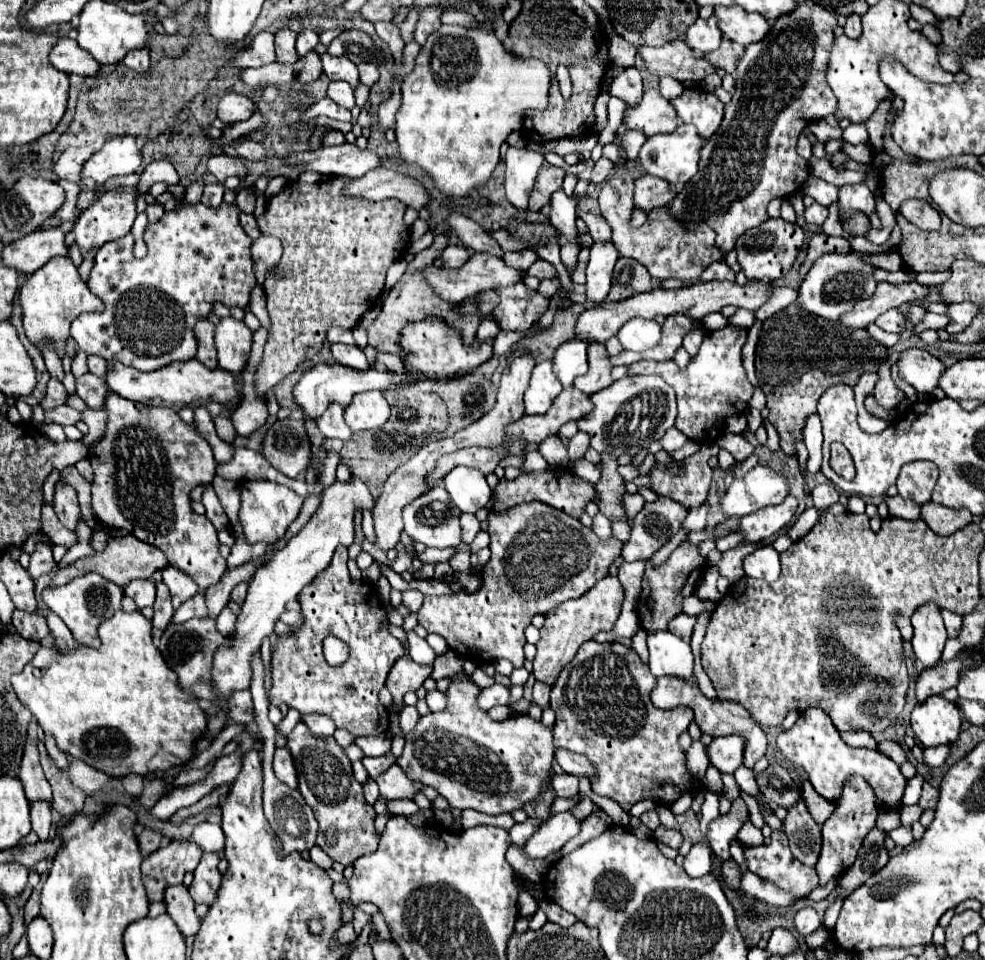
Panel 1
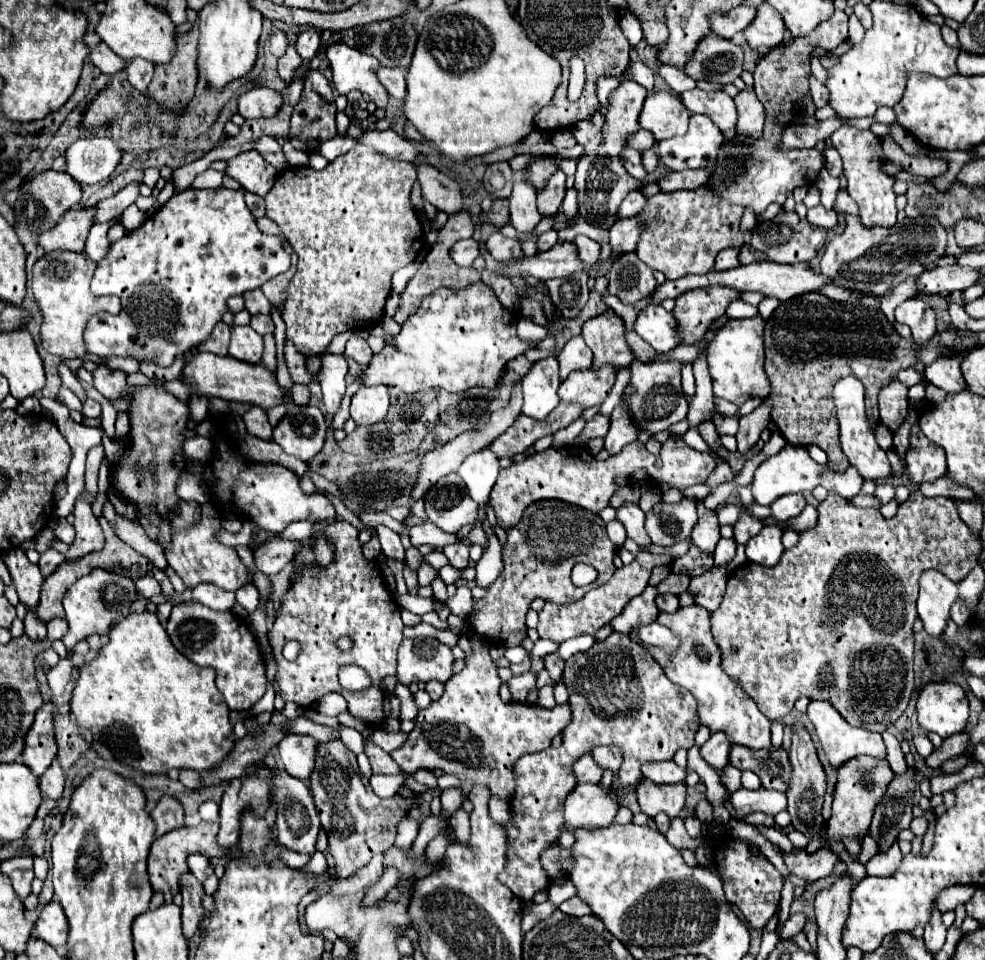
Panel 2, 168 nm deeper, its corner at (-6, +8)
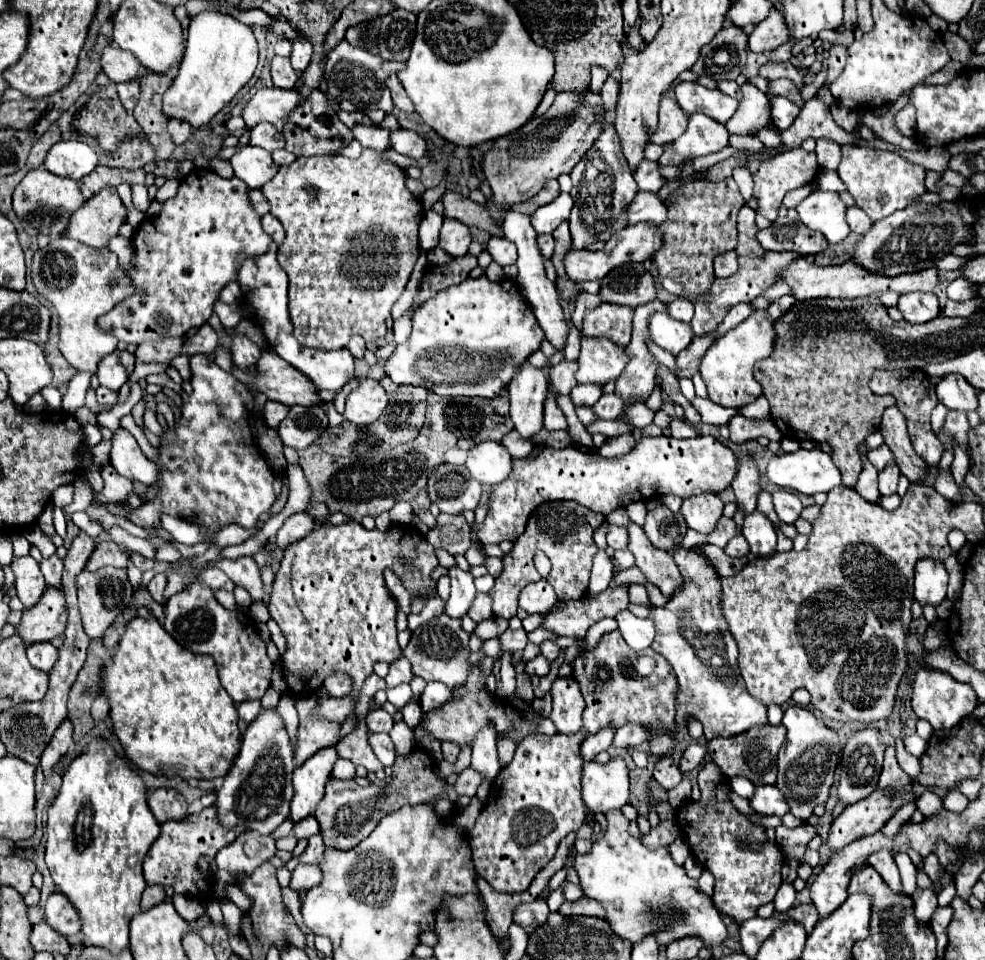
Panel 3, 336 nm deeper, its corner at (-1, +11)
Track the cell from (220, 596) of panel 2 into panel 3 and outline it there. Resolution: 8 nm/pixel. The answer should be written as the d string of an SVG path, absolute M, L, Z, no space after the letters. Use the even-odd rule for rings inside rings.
M207 568L207 570L199 576L199 580L201 580L205 586L209 586L211 590L223 588L223 590L227 590L227 592L233 592L233 588L235 588L235 584L233 584L219 568Z

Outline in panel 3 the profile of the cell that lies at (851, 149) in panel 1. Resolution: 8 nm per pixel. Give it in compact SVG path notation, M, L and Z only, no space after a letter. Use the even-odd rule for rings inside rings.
M845 144L837 174L845 182L849 194L855 198L857 206L873 222L893 214L895 210L907 208L909 204L913 204L915 200L919 200L927 192L927 188L925 188L927 170L919 164L907 162L903 156L899 156L897 152L891 152L891 150Z

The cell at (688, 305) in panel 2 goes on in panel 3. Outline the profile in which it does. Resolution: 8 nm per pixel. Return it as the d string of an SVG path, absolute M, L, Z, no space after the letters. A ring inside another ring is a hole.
M743 206L739 210L737 230L739 230L739 246L735 252L739 258L739 270L729 278L715 278L709 296L703 298L701 302L695 302L695 316L691 320L691 328L695 332L695 336L703 336L703 334L715 330L735 304L753 302L755 298L763 296L763 292L769 286L773 286L777 280L781 280L779 274L783 274L783 270L791 262L795 262L795 258L801 256L801 254L779 254L779 252L763 250L763 246L759 246L759 240L757 240L759 228L755 224L755 210L751 210L749 206Z

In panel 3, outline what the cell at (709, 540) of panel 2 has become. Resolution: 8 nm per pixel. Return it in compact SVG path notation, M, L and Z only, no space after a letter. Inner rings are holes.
M701 494L683 500L681 514L689 528L709 534L723 514L723 500L717 494Z

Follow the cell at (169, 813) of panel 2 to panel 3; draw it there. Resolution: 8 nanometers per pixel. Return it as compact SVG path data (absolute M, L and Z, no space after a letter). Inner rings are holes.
M159 788L149 794L149 808L159 824L167 820L181 820L187 816L185 798L173 788Z

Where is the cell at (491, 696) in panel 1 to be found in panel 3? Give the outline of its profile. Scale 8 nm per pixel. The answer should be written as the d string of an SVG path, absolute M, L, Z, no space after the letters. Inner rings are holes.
M539 654L539 656L533 658L531 662L527 662L525 672L527 672L527 674L537 674L537 676L547 676L549 666L551 666L551 664L543 658L543 654Z

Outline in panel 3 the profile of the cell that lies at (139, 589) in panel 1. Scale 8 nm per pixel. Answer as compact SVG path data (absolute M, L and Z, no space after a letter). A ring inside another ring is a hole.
M157 574L157 576L147 584L149 594L151 594L151 598L153 598L155 602L163 602L163 600L165 600L165 584L167 584L165 574Z

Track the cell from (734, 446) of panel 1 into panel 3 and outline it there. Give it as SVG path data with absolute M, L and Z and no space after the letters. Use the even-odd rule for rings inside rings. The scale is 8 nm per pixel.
M735 414L729 422L729 440L735 442L735 444L741 444L741 442L747 442L747 440L757 440L759 436L767 436L769 440L777 442L781 440L781 434L775 426L775 422L771 418L765 418L765 420L749 420L741 414Z

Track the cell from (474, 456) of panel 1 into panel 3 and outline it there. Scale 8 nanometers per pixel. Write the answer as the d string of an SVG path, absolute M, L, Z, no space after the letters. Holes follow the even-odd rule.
M579 384L571 392L571 400L573 400L575 406L593 406L601 398L601 394L603 394L603 386L591 386L591 384L583 386L583 384Z

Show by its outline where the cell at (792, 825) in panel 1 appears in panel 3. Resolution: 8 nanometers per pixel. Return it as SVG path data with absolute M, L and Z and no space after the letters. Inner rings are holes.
M789 706L783 716L783 724L787 728L787 740L779 750L779 774L775 786L791 806L791 814L807 820L813 814L813 808L817 804L825 804L829 798L833 776L841 760L841 742L833 728L803 706Z

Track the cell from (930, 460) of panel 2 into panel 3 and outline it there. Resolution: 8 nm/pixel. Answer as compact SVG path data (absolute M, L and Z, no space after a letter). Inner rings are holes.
M879 368L875 370L875 374L871 376L871 382L869 382L869 388L871 392L875 394L893 394L895 400L897 400L897 408L901 410L901 414L905 416L907 420L907 430L909 430L909 438L913 442L913 448L915 452L931 466L939 464L941 460L941 454L943 454L943 444L939 442L939 438L935 438L933 430L931 430L931 410L939 404L937 400L937 394L935 394L935 384L929 380L929 376L923 372L923 370L905 370L905 368L899 368L899 370L885 370L885 368Z

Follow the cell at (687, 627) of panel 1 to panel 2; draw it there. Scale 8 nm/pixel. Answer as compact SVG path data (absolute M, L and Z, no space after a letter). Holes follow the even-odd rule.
M690 605L680 607L676 613L660 613L658 623L674 629L680 635L680 649L674 655L666 655L658 647L650 647L650 655L662 665L666 677L688 689L698 701L698 715L702 725L706 725L712 733L724 731L728 739L736 745L744 745L748 749L764 749L770 747L770 721L760 713L756 703L744 693L744 689L732 681L720 667L720 651L710 635L710 613L704 607Z

